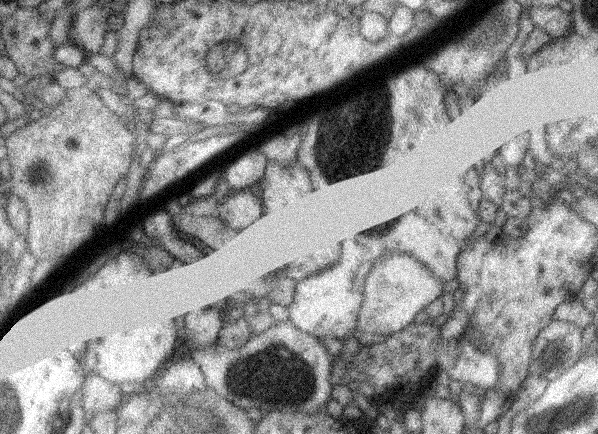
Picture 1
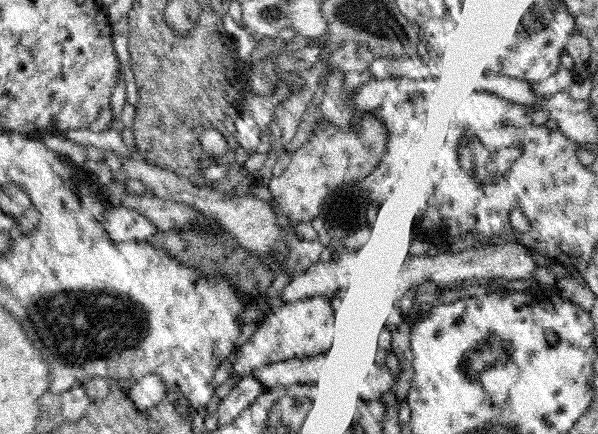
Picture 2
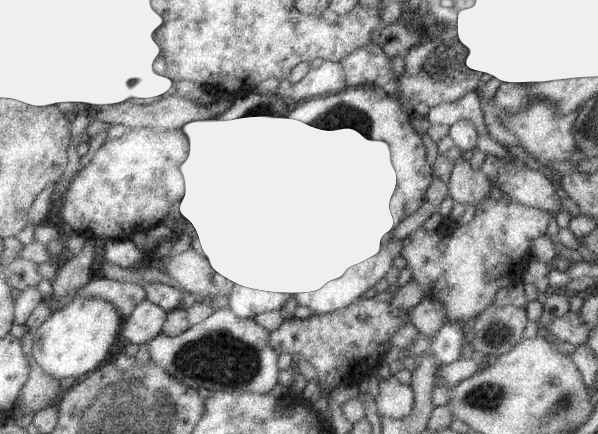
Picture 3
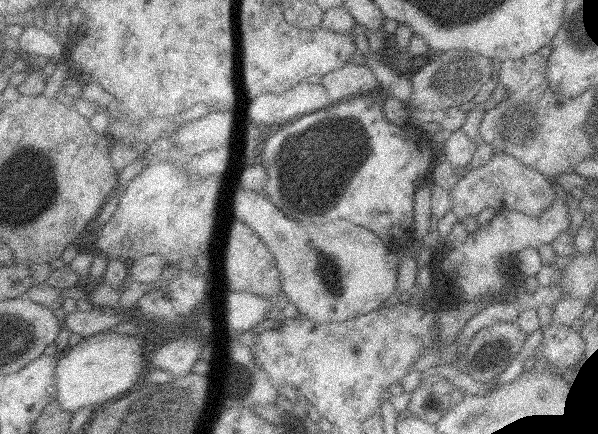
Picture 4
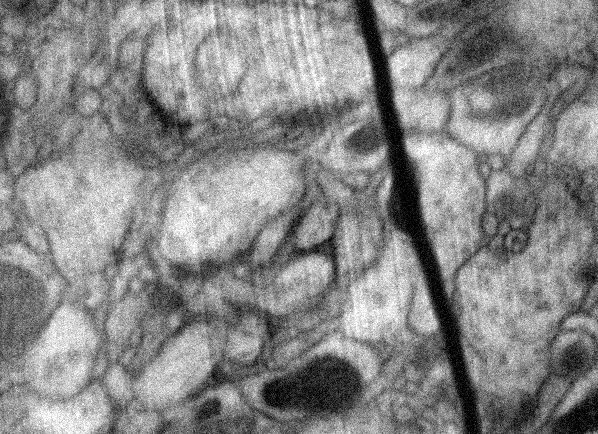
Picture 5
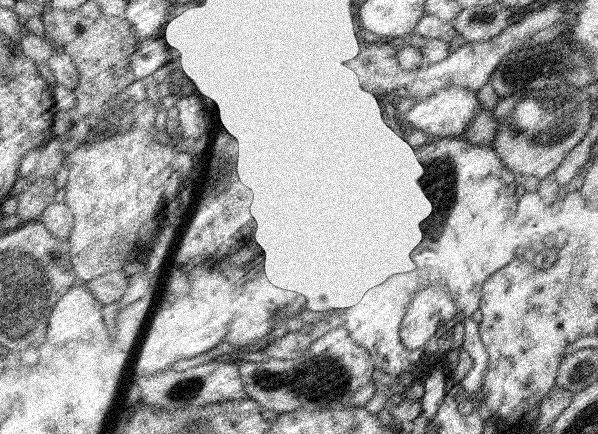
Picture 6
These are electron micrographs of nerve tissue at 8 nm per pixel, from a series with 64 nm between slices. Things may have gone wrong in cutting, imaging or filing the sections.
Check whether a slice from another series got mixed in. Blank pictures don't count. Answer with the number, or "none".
2

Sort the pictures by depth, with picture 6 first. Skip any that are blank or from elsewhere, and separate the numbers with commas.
6, 5, 1, 3, 4

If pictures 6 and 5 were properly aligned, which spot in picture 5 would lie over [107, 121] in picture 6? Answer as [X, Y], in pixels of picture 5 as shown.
[59, 140]

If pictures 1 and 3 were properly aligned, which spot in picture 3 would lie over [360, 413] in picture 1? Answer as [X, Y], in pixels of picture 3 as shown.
[306, 389]

